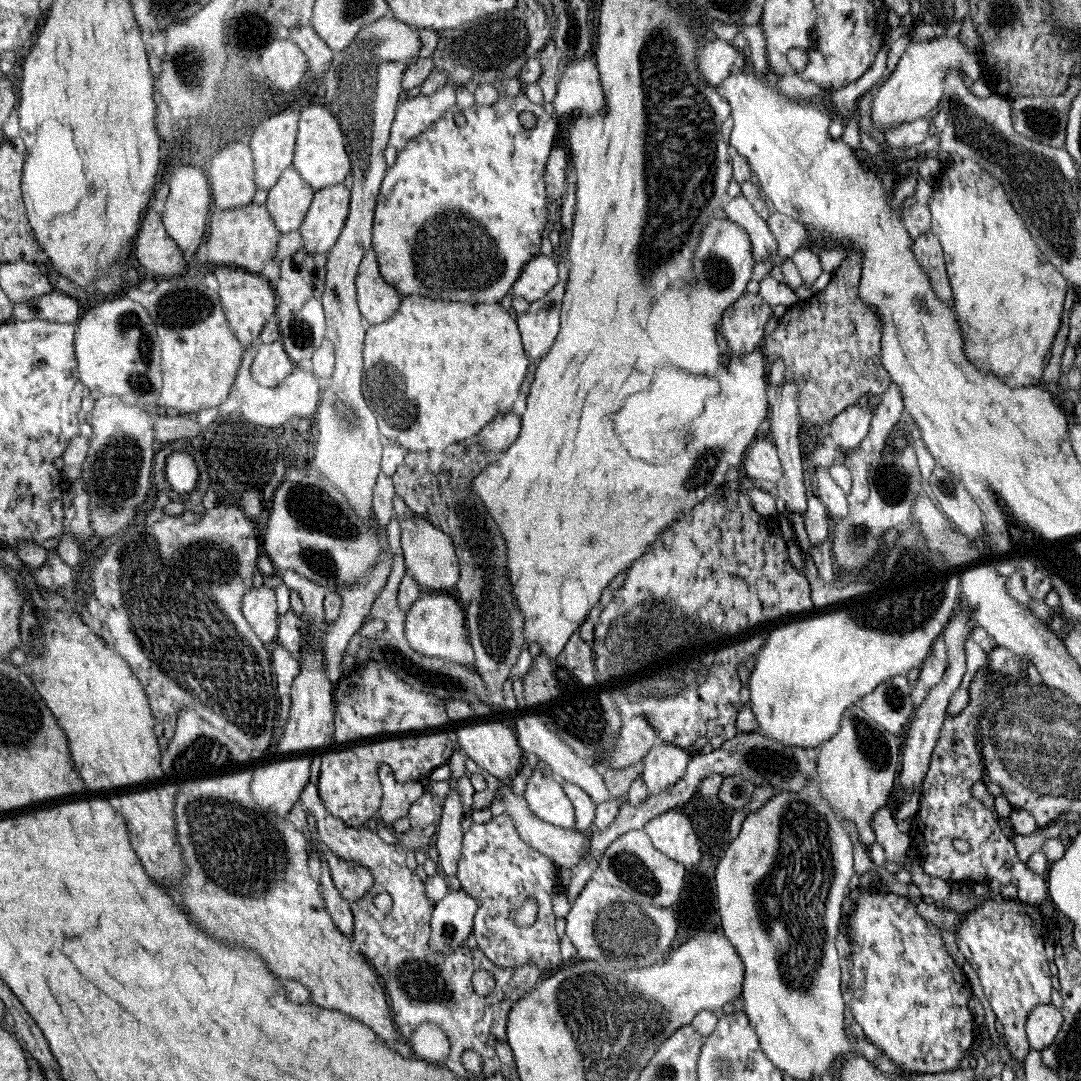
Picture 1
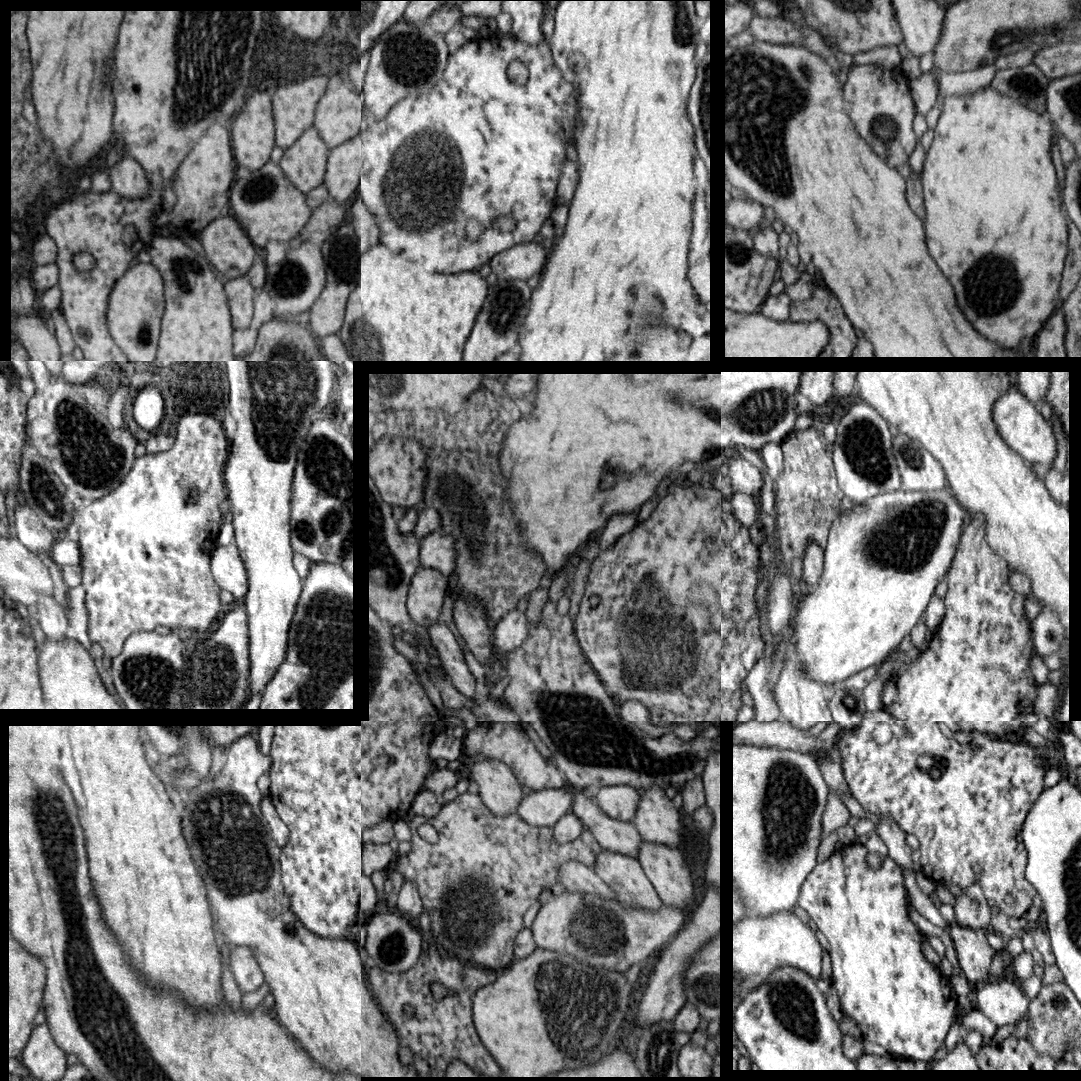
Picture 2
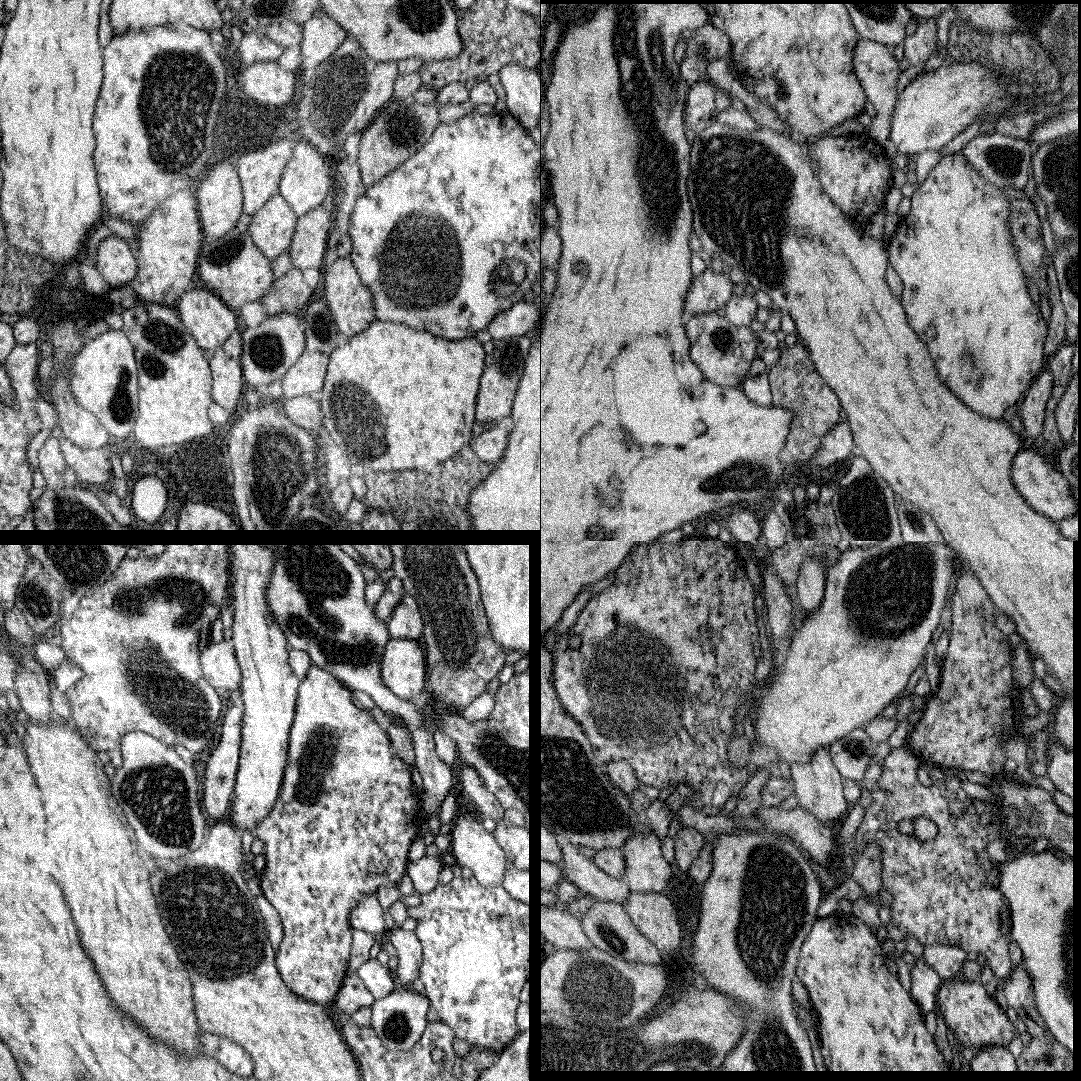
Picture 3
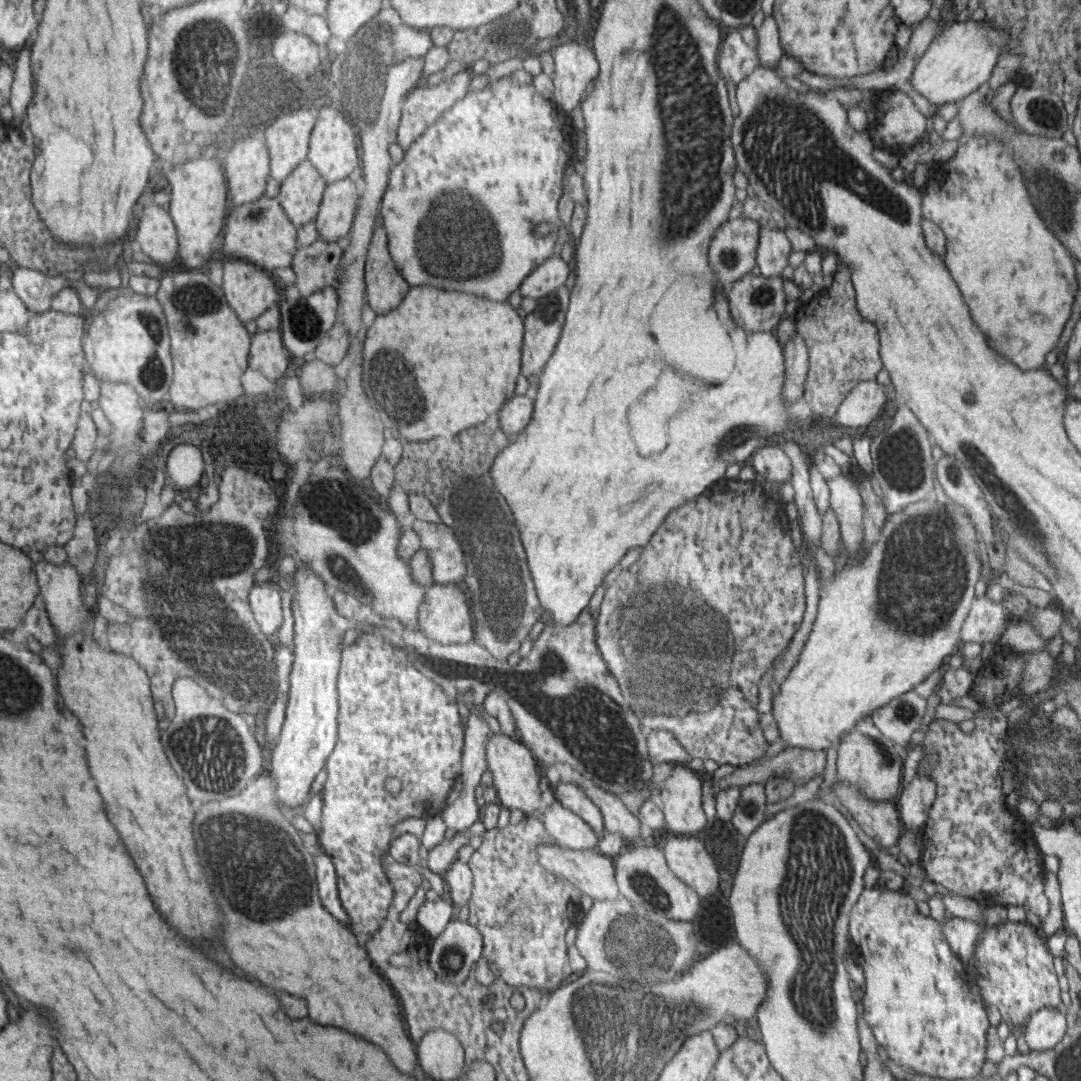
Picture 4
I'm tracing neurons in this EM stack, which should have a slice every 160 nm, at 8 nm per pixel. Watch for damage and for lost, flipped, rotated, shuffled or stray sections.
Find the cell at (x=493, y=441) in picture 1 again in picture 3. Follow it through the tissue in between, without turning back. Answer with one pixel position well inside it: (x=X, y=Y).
(x=491, y=446)

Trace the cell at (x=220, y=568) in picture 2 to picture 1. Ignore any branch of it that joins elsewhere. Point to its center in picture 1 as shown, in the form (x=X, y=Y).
(x=260, y=604)

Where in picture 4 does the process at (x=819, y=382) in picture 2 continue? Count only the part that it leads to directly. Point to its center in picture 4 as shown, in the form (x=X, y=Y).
(x=844, y=348)

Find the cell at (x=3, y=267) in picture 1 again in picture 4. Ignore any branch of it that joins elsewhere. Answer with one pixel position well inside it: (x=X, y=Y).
(x=36, y=290)

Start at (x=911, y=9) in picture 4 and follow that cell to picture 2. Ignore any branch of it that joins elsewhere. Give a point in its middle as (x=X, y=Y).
(x=922, y=18)

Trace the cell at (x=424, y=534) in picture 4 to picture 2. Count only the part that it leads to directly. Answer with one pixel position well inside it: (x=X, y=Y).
(x=438, y=549)

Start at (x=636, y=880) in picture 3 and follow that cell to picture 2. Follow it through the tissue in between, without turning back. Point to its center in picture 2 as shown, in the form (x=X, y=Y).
(x=657, y=821)

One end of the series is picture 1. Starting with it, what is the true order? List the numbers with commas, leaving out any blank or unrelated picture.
1, 4, 3, 2

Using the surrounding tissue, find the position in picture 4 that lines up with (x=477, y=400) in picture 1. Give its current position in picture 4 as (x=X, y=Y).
(x=475, y=393)

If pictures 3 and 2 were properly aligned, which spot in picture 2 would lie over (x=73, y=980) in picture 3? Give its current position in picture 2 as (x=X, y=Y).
(x=79, y=890)

